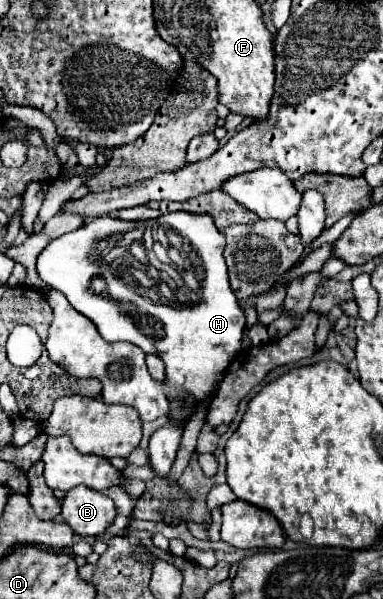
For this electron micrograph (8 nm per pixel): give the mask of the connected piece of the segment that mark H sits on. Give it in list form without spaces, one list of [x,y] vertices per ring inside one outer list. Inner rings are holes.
[[[173,212],[159,216],[157,222],[189,242],[189,264],[183,268],[173,266],[177,272],[175,288],[165,302],[161,300],[155,304],[145,300],[145,296],[133,292],[133,288],[117,278],[113,268],[101,264],[101,260],[93,256],[97,240],[105,240],[105,236],[115,236],[117,232],[132,231],[138,226],[136,222],[123,222],[111,216],[93,218],[81,228],[51,240],[37,258],[37,272],[53,290],[63,292],[77,312],[87,316],[107,342],[131,342],[145,354],[157,354],[163,358],[163,392],[169,400],[167,416],[175,424],[185,424],[203,400],[215,396],[225,370],[241,350],[247,318],[229,288],[227,264],[223,258],[225,236],[215,228],[213,218],[209,214],[197,216],[189,212]],[[93,278],[105,280],[103,292],[93,292]],[[189,396],[195,400],[193,404],[187,402]]]

